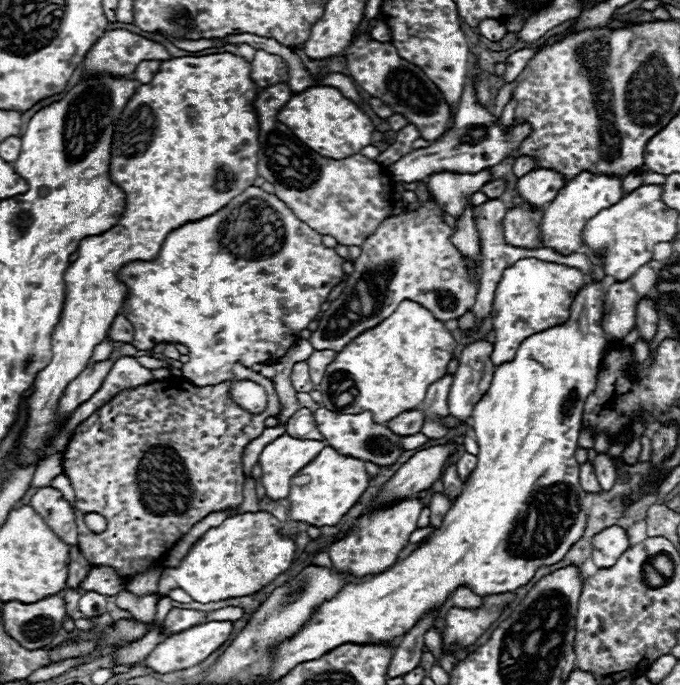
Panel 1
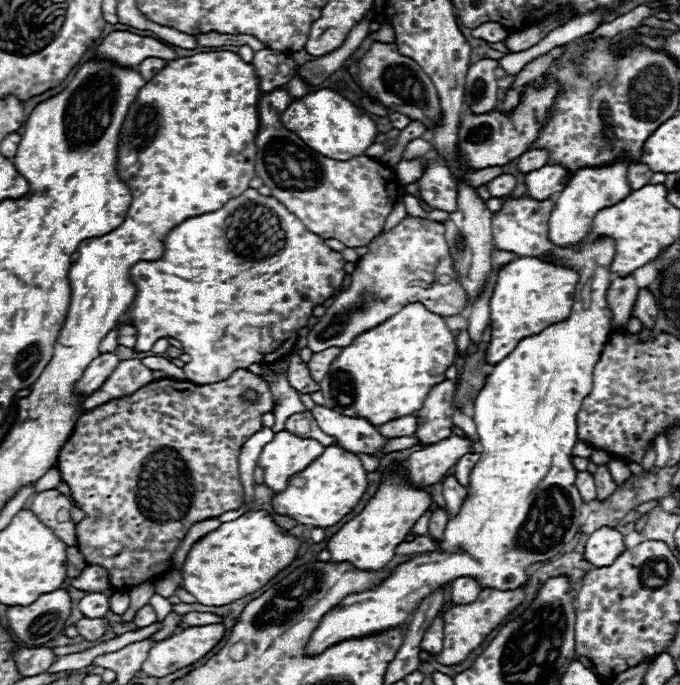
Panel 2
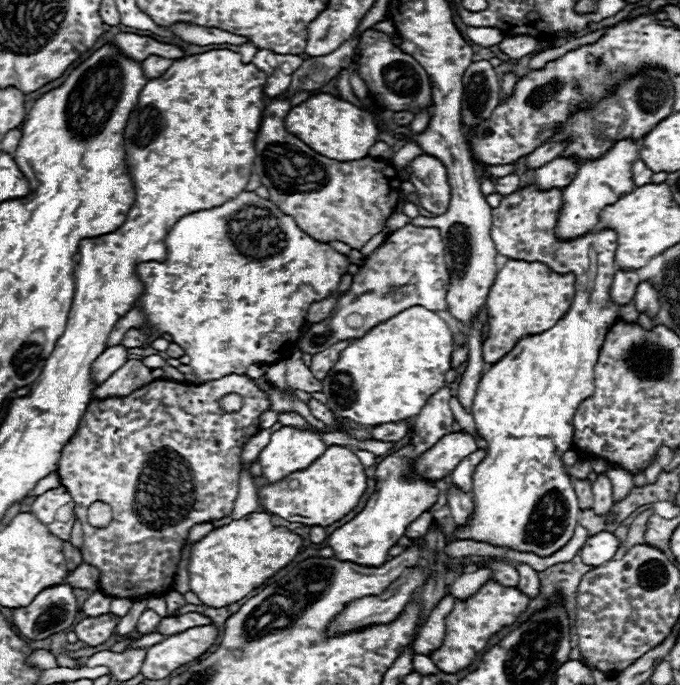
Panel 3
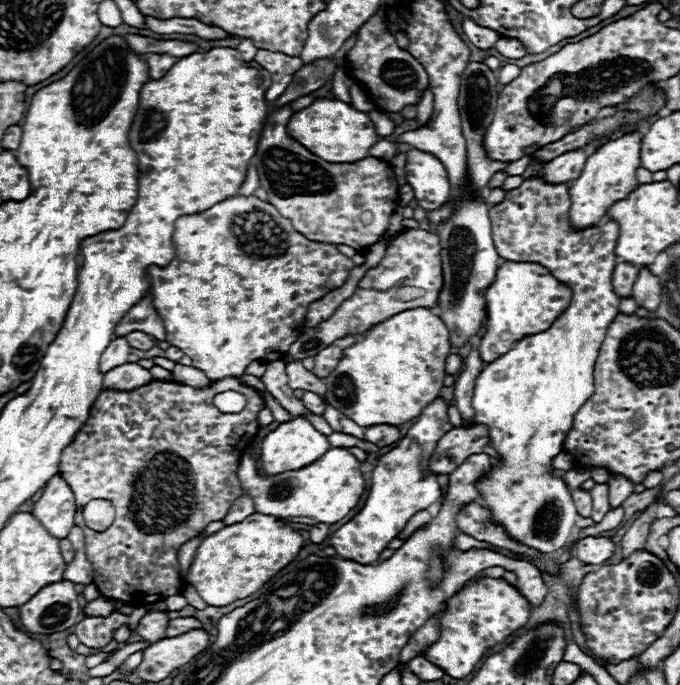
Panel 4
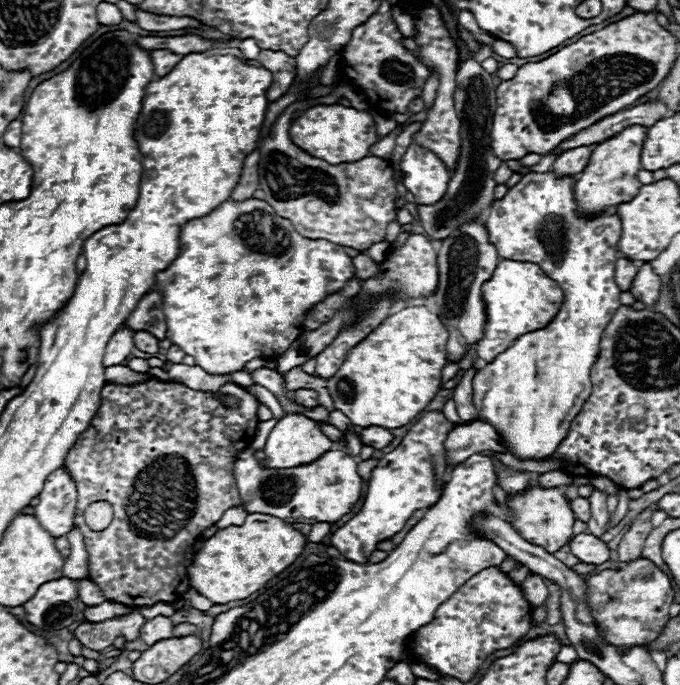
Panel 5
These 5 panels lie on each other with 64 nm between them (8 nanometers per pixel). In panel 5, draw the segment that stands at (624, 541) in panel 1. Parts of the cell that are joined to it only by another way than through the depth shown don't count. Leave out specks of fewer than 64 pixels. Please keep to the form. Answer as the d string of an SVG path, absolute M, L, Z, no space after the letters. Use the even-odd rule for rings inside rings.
M578 534L570 542L570 548L572 548L572 554L584 564L602 564L610 556L608 544L592 534Z

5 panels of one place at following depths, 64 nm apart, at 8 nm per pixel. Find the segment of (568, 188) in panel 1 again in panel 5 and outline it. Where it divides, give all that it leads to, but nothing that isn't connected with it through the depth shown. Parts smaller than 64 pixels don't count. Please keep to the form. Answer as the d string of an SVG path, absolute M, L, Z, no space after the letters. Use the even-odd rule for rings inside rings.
M630 126L630 128L624 128L620 134L608 138L596 146L586 168L574 182L574 198L578 204L580 216L586 216L586 218L598 216L598 214L606 212L610 206L628 202L638 194L642 184L638 182L636 174L638 174L638 170L642 170L640 150L642 150L646 132L648 132L646 126Z

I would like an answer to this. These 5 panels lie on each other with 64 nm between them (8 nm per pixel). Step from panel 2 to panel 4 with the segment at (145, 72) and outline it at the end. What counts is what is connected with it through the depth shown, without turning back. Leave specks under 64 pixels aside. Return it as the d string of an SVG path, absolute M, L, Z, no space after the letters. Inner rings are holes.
M146 54L144 60L148 64L148 74L152 78L162 78L178 62L178 58L166 54Z

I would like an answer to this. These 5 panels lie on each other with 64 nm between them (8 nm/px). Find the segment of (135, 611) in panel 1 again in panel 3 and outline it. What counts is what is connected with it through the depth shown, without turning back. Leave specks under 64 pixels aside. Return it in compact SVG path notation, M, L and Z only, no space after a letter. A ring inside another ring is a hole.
M110 598L110 614L116 616L124 616L130 608L130 600L128 598ZM144 610L142 616L138 618L138 624L136 624L136 630L144 636L144 634L150 634L154 632L154 628L158 626L160 622L160 616L154 612L154 610Z

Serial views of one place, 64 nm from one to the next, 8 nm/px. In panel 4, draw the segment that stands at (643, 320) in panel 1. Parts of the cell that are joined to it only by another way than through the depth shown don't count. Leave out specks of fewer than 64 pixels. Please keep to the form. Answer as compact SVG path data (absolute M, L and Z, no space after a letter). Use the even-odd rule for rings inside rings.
M648 268L640 270L638 280L634 282L632 298L636 300L636 304L646 308L648 312L654 312L658 308L658 304L660 304L660 282L656 276L652 276L648 272Z

